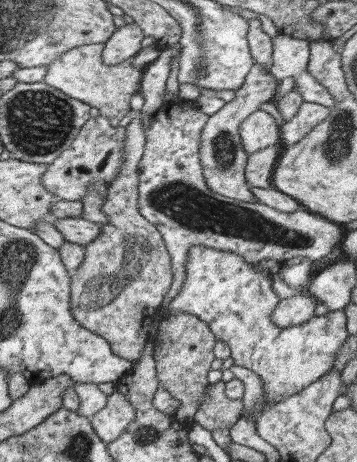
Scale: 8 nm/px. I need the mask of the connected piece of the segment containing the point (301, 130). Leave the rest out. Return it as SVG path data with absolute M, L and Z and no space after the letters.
M302 102L296 115L286 120L280 130L280 140L285 146L303 139L313 128L324 121L331 112L329 107L314 102Z

